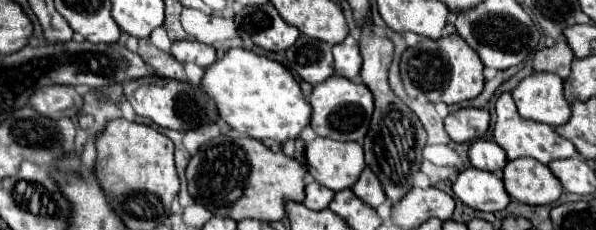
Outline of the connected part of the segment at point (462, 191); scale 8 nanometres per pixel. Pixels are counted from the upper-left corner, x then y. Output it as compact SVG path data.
M475 167L459 173L457 181L453 183L453 191L455 197L477 211L501 211L511 201L501 177Z

